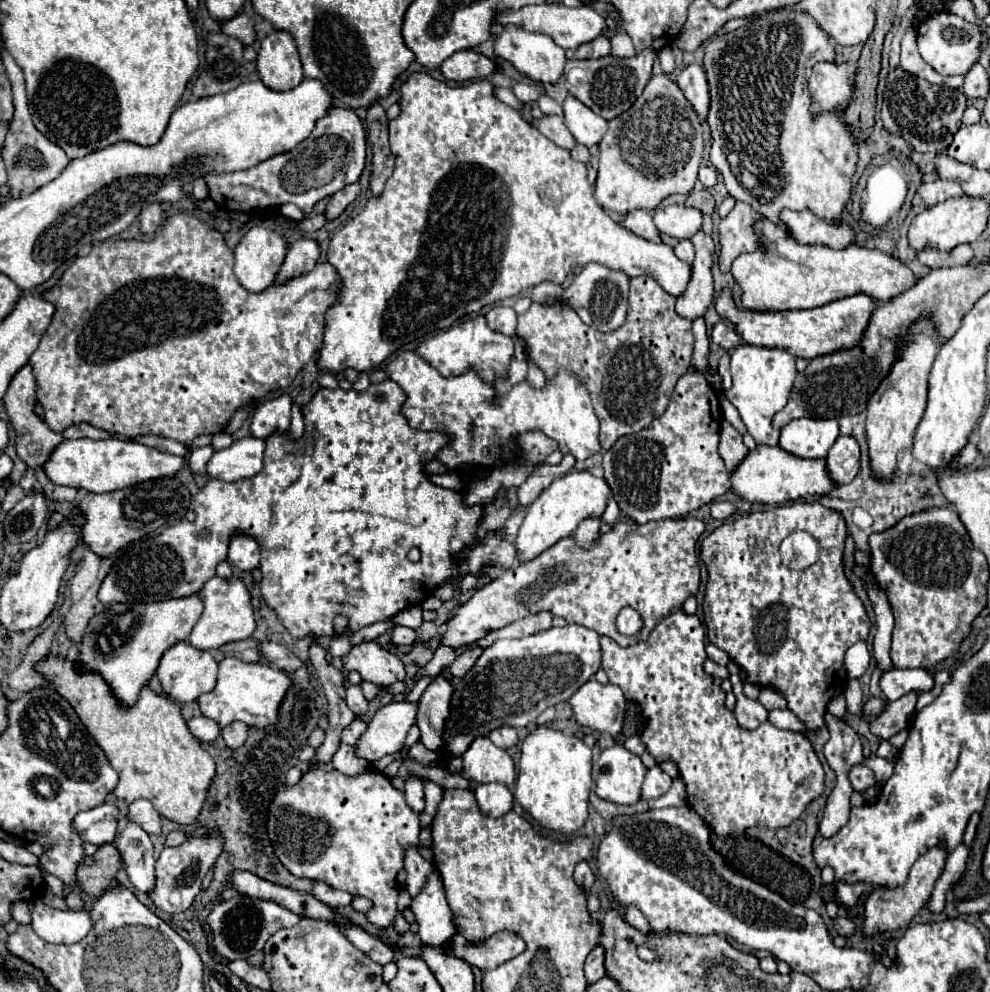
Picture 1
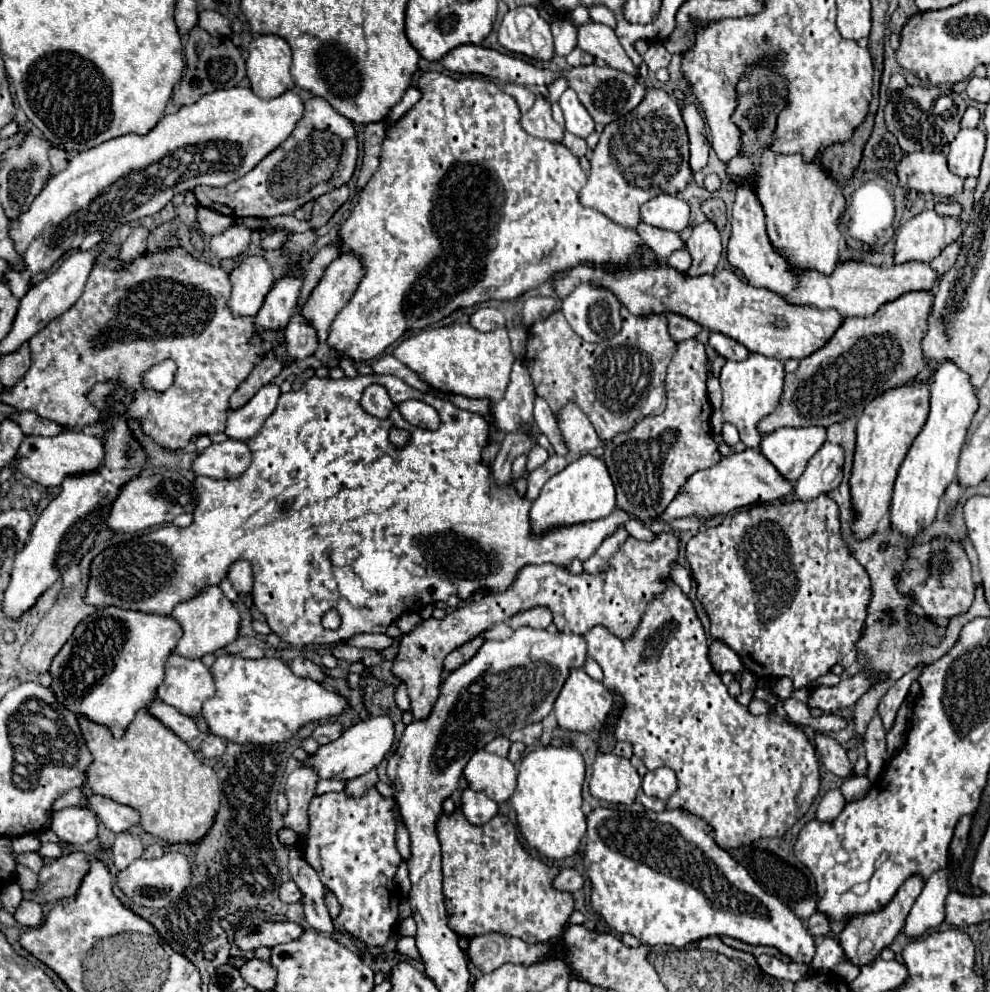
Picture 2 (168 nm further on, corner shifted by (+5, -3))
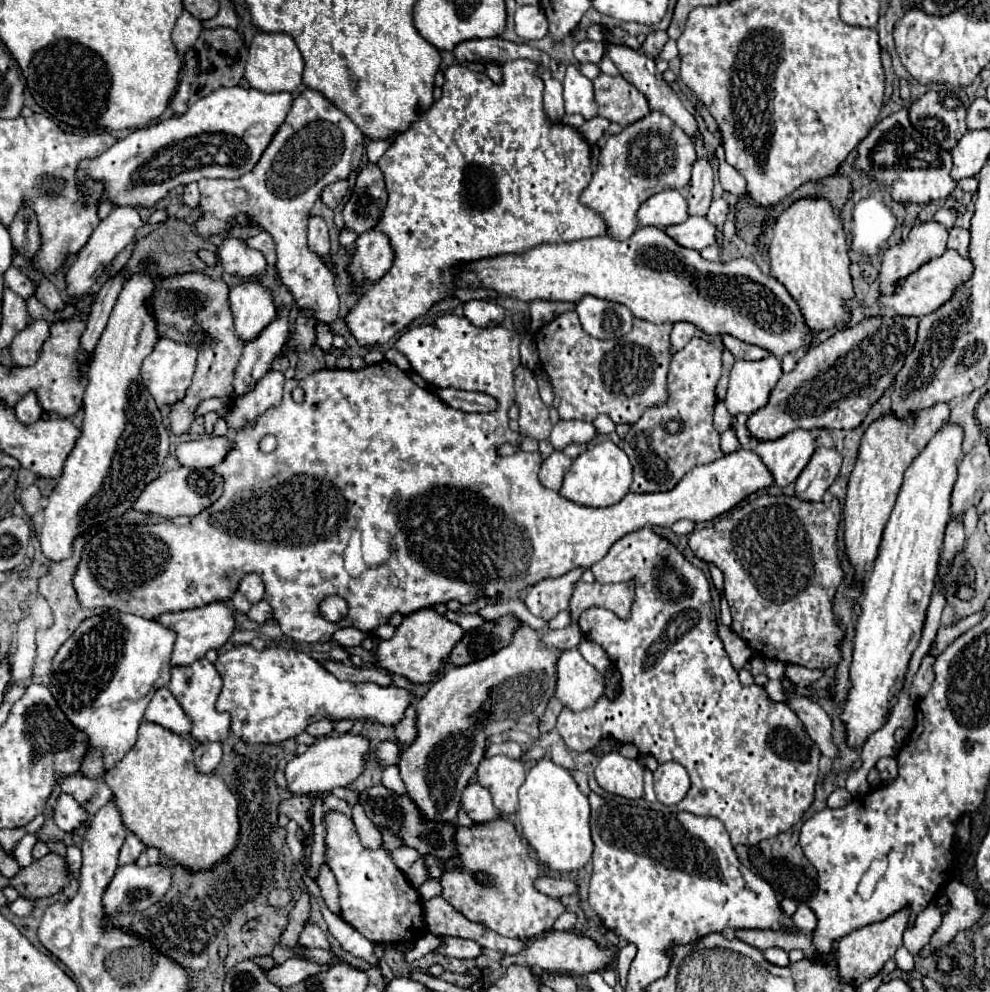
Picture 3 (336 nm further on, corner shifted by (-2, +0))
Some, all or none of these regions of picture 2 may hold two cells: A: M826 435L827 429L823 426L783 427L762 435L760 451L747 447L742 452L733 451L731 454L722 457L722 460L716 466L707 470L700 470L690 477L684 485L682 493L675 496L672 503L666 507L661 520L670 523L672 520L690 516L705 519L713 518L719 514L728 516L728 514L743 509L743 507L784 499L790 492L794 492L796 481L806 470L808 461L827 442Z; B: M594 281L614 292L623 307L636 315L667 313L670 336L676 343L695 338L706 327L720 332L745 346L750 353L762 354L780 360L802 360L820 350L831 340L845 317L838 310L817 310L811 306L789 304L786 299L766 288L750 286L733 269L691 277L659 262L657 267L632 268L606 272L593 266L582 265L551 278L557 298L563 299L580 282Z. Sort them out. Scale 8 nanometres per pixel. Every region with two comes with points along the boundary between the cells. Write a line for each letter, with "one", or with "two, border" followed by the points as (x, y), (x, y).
A: two, border (759, 452), (783, 476), (795, 481)
B: two, border (667, 313), (681, 313), (703, 326)

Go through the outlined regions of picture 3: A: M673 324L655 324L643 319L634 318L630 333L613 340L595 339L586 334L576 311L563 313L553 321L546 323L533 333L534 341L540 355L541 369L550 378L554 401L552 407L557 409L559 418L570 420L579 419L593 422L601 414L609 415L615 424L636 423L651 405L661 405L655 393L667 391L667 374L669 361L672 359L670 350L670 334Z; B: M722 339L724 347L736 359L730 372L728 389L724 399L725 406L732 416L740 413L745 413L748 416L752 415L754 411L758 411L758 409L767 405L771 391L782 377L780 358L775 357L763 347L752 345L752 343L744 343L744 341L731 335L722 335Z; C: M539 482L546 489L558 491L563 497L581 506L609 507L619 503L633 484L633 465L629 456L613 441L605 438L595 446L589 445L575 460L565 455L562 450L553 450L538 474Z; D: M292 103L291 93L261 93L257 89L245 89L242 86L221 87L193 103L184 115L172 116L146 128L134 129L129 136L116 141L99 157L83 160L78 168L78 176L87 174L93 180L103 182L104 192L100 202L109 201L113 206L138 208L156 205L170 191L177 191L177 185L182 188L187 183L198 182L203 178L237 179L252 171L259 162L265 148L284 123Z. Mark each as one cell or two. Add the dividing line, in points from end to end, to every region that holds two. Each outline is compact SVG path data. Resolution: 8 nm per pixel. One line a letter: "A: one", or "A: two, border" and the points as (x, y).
A: one
B: two, border (771, 355), (758, 360), (736, 360)
C: two, border (573, 460), (561, 480), (561, 486), (558, 491)
D: one

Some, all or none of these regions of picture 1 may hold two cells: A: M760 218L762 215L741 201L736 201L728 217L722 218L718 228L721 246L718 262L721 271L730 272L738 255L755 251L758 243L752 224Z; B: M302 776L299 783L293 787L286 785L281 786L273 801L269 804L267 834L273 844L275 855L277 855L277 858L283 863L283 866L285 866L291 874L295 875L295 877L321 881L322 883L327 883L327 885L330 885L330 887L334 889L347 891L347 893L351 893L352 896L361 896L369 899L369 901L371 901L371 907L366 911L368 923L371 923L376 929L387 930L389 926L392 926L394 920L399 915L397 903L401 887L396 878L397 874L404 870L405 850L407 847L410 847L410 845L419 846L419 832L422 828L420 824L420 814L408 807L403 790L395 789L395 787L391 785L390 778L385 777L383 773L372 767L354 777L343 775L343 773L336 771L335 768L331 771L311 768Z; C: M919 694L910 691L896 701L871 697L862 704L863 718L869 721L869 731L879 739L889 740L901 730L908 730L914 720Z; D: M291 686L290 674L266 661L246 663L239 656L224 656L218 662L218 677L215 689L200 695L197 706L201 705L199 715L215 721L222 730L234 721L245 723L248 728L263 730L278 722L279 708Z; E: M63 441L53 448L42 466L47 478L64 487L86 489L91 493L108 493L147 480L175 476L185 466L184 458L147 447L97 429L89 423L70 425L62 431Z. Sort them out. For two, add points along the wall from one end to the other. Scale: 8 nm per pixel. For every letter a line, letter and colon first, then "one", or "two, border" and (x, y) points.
A: one
B: one
C: two, border (888, 702), (883, 710), (868, 719)
D: one
E: two, border (113, 435), (95, 439), (87, 436), (64, 438)

